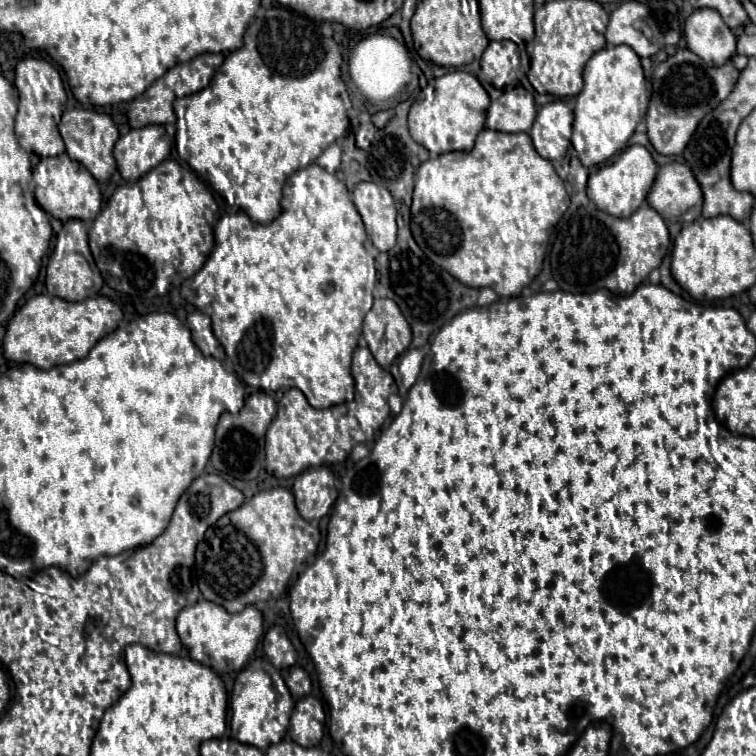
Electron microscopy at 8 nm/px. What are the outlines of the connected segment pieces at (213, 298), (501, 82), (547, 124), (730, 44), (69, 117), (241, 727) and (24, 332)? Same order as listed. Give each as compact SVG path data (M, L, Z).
M311 163L309 167L295 171L287 179L287 183L283 187L281 209L283 209L281 215L269 225L261 225L257 221L251 221L247 213L226 214L221 217L213 229L215 249L211 251L211 255L205 261L205 265L201 267L201 271L195 273L193 279L189 277L181 285L181 295L191 305L195 305L199 311L203 311L205 315L211 317L213 333L215 333L217 341L223 345L227 357L231 359L235 373L241 375L241 379L247 385L257 387L257 389L265 389L265 391L277 391L281 387L297 387L305 393L307 401L315 409L325 409L325 407L333 407L339 403L353 401L355 387L353 387L353 377L351 377L351 357L353 357L353 351L357 347L357 339L361 335L361 323L373 305L373 286L377 278L375 260L379 252L367 239L365 227L361 223L361 215L357 215L357 209L353 207L353 201L349 199L349 191L347 191L345 183L339 181L333 173L327 173L317 163Z
M510 40L491 41L480 58L480 70L477 79L480 83L489 83L495 89L503 89L517 81L521 72L520 50L518 46Z
M551 101L537 113L531 139L537 153L549 161L563 159L571 139L573 111L563 101Z
M697 9L685 21L685 41L689 51L705 59L711 67L725 65L737 47L733 31L715 9Z
M69 109L62 115L59 132L65 143L65 152L73 161L83 163L97 181L105 181L111 177L111 173L115 171L113 145L119 139L119 131L109 115L87 109Z
M253 659L235 679L231 693L231 735L239 743L267 749L285 737L293 707L295 701L279 671L267 659Z
M35 295L9 321L3 355L15 363L31 363L39 369L83 359L89 349L105 335L117 329L123 311L107 297L93 297L79 303L69 303L61 297Z

